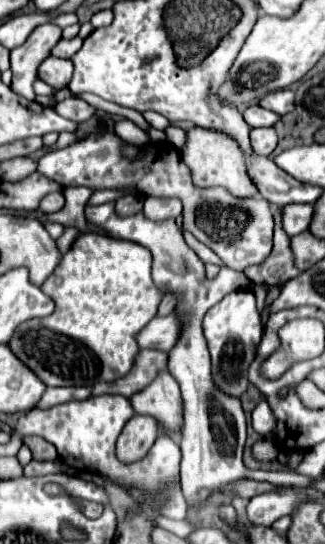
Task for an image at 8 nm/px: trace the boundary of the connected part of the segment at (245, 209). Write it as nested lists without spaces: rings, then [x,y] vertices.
[[[93,132],[83,140],[77,140],[61,150],[51,150],[45,156],[41,156],[37,170],[45,174],[47,178],[59,182],[61,186],[87,186],[91,190],[127,190],[135,192],[139,196],[155,196],[155,198],[179,198],[183,202],[183,230],[191,232],[199,242],[203,242],[207,248],[211,248],[223,262],[223,266],[233,270],[245,270],[251,264],[263,262],[273,246],[273,206],[263,196],[249,196],[249,198],[237,198],[229,190],[221,186],[213,188],[199,188],[191,180],[191,170],[181,160],[179,150],[169,140],[163,142],[149,142],[141,148],[137,158],[123,156],[125,142],[113,134],[113,132]]]

